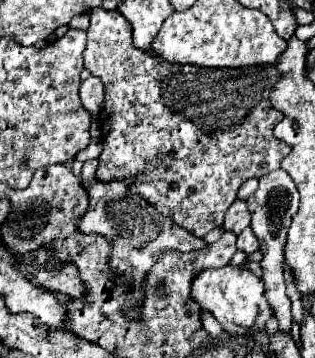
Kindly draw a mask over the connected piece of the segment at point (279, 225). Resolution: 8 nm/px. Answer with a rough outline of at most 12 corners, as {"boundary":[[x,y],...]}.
{"boundary":[[283,170],[247,198],[265,298],[291,334],[283,250],[299,192]]}

